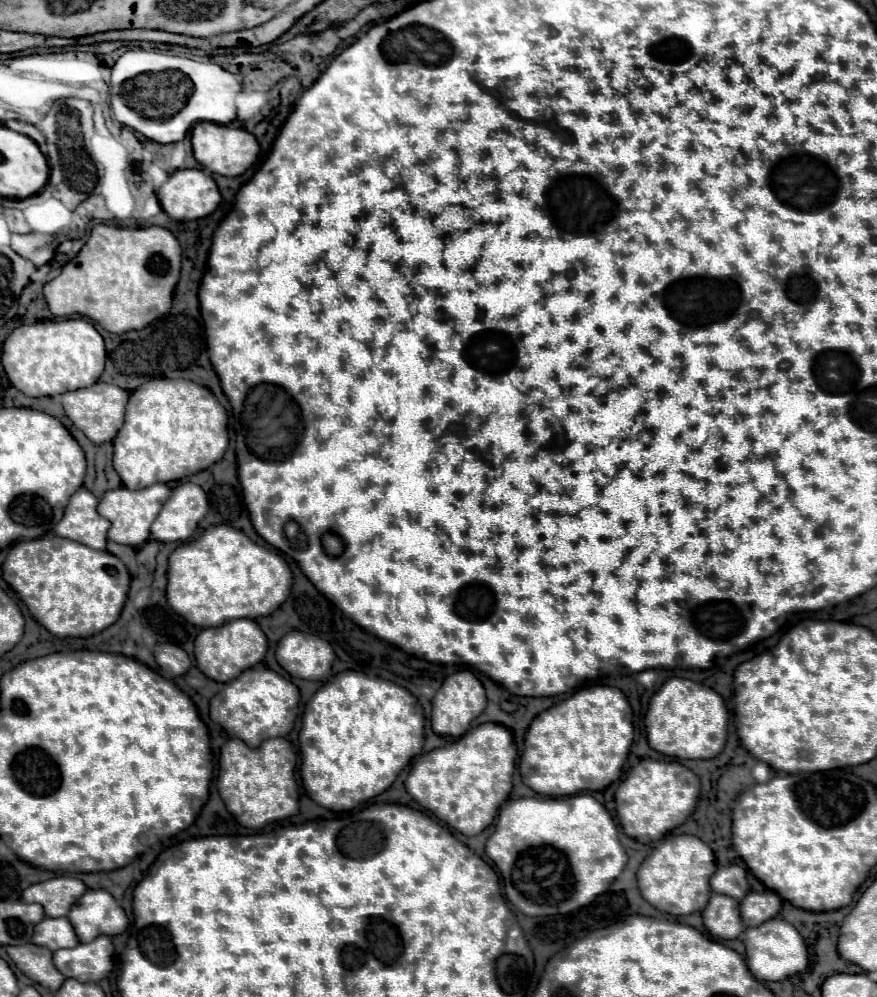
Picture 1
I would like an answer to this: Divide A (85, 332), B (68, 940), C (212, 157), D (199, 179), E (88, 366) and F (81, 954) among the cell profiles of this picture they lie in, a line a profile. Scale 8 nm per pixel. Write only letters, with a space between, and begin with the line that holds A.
A E
B
C
D
F

